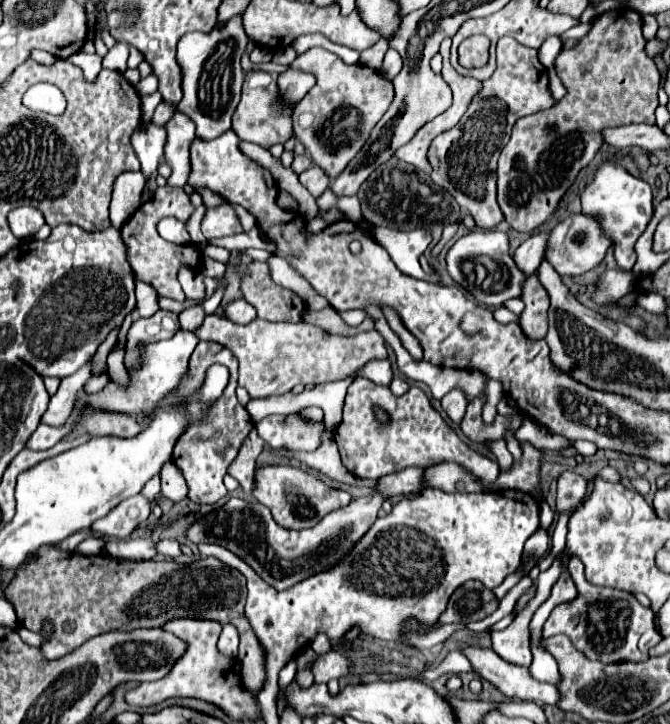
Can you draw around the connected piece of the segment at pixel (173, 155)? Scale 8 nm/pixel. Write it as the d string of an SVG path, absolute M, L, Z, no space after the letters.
M175 111L175 115L165 123L165 131L165 163L171 167L171 177L167 179L167 183L183 188L191 171L189 145L195 137L195 123L189 117L183 117L179 115L179 111Z

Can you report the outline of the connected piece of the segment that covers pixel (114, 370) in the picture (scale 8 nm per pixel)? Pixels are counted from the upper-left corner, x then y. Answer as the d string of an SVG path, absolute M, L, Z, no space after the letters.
M132 314L125 317L117 338L115 351L111 352L107 357L107 369L113 380L121 386L127 386L129 383L129 374L125 372L123 365L123 357L125 354L125 342L128 330L133 323Z

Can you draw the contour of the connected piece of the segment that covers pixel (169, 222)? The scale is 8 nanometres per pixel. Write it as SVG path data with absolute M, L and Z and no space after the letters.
M175 217L161 219L159 225L157 225L157 231L159 231L159 235L163 239L167 239L171 243L179 243L179 245L191 243L191 237L189 237L189 233L185 229L185 223L179 221L179 219L175 219Z

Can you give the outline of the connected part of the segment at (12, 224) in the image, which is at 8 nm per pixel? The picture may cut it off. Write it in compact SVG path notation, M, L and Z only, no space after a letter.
M19 207L9 213L9 229L17 239L27 239L39 231L41 225L45 225L45 219L39 209L35 207Z

